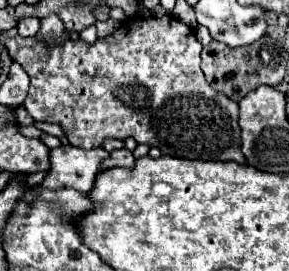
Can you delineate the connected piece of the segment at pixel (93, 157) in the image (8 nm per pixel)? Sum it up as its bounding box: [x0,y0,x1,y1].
[38,145,110,193]

